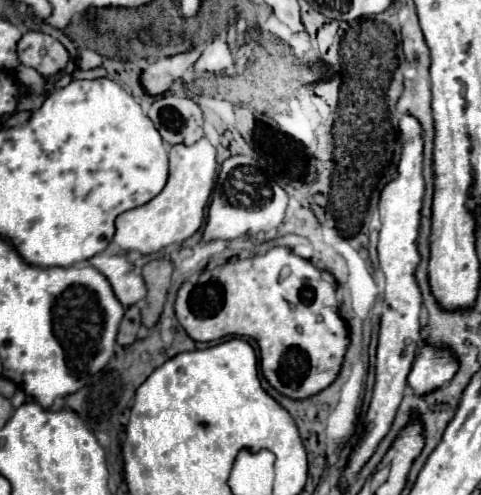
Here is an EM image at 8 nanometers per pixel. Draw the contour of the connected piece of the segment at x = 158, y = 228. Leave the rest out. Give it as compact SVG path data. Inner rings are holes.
M202 137L194 145L172 145L170 147L170 177L166 187L142 207L124 211L116 219L114 241L124 251L152 253L172 243L180 243L192 237L204 223L204 213L210 201L210 193L216 181L216 149Z

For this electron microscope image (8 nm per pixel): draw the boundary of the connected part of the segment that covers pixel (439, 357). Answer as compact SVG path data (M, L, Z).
M422 339L406 381L418 397L424 397L426 393L438 391L442 385L450 383L454 373L458 373L458 357L454 357L454 351L436 347Z

